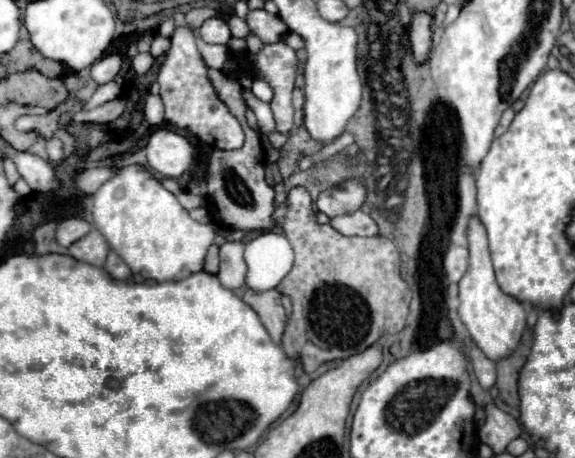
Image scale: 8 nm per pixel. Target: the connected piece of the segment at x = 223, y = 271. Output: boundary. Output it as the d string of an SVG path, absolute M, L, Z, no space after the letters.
M226 241L220 247L220 271L218 279L222 287L240 289L246 279L246 263L244 263L244 243L242 241Z

